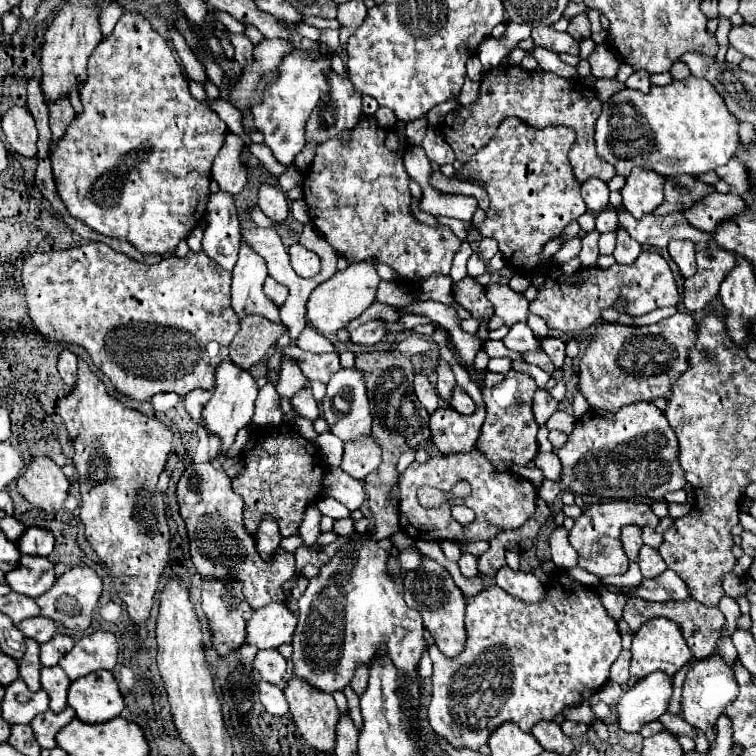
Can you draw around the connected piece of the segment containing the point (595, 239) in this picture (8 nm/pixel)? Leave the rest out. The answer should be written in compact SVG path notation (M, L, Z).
M597 229L595 231L589 231L583 237L583 249L579 253L583 267L595 267L597 265L597 257L599 257L599 237L601 237L601 233Z

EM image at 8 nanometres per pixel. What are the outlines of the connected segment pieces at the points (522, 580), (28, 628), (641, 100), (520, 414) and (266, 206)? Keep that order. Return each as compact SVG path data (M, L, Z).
M503 567L495 575L495 583L501 589L505 589L509 595L513 595L525 603L539 603L545 597L545 587L533 573L511 571L509 567Z
M31 617L31 619L25 619L17 625L17 629L29 637L29 639L35 639L37 643L47 643L55 633L57 633L57 627L51 619L45 619L45 617Z
M685 77L681 81L671 81L663 87L651 87L649 93L635 89L623 89L603 103L603 113L597 119L595 129L597 153L615 165L617 175L627 177L635 165L647 165L647 169L671 177L679 173L705 173L719 165L725 165L737 151L739 143L739 119L727 109L723 97L707 79Z
M509 371L499 385L495 385L491 389L489 387L481 389L487 417L481 427L481 435L477 439L475 449L481 451L493 463L497 473L511 471L513 463L525 467L537 455L539 427L537 427L533 413L531 413L535 389L537 389L537 385L533 381L533 377L529 377L527 373L517 373L517 371Z
M261 183L259 185L259 191L257 191L257 205L259 209L273 221L285 221L287 213L289 213L289 201L287 201L287 195L273 187L273 185L267 185L267 183Z

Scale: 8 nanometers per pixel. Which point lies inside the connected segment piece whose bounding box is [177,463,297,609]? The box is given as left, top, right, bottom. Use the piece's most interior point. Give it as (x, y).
(220, 547)

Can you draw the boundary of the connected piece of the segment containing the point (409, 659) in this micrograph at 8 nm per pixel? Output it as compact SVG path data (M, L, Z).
M349 541L327 565L319 569L319 575L309 579L307 591L299 599L299 623L293 637L293 673L307 681L311 687L335 693L343 691L355 675L355 669L363 665L373 665L383 655L389 657L397 669L401 679L409 679L413 671L417 671L419 659L427 649L427 641L423 639L423 621L419 611L411 611L403 601L403 581L391 579L387 575L387 559L389 553L383 551L375 541L355 543Z

